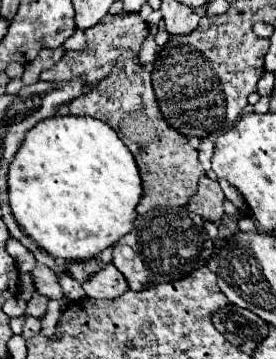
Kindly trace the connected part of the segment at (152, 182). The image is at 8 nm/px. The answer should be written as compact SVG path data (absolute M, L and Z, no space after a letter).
M125 52L119 56L111 74L95 84L91 94L81 94L69 102L71 114L91 116L109 124L119 138L131 148L139 172L143 176L145 196L137 210L141 214L153 210L155 206L187 206L195 196L199 178L205 174L197 150L187 142L187 138L177 132L169 122L165 122L159 102L155 98L151 74L139 64L139 52Z

